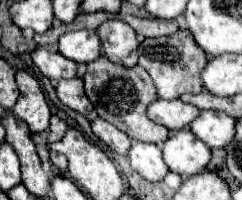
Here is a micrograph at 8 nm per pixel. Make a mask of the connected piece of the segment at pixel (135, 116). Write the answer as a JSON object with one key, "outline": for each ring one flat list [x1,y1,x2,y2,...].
{"outline":[[99,57,87,65,87,73,83,81,85,81,85,93,101,119,107,119,109,123,113,123,115,127,119,127,123,133,127,133,131,139,137,139,137,141,163,143,167,139,167,133,169,133,167,127,153,123,145,115,147,105,153,99,157,99,157,95,155,95,153,81,143,67,135,65,127,69,111,63,107,57]]}

